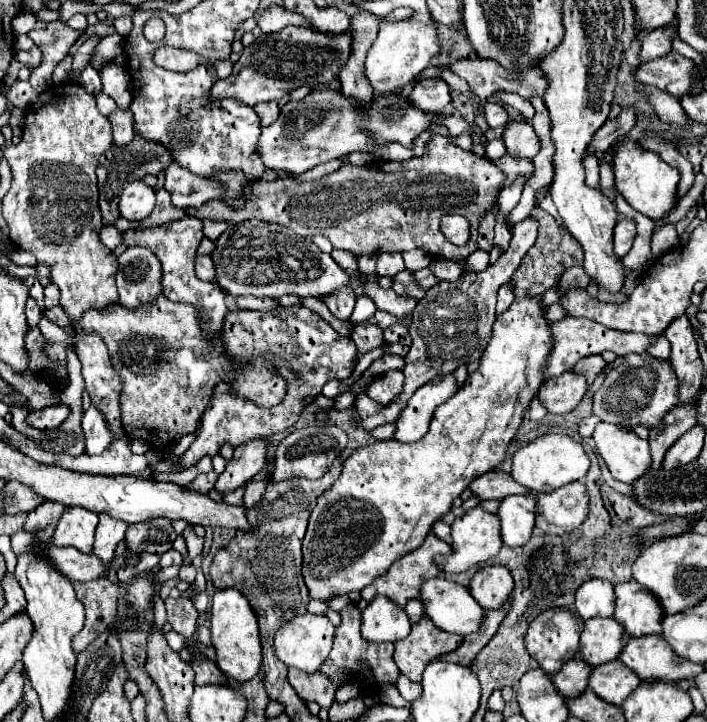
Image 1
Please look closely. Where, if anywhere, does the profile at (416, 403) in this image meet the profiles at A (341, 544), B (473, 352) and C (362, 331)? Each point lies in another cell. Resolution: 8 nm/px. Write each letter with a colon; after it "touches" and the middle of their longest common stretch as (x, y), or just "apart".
A: touches (430, 421)
B: touches (419, 388)
C: apart

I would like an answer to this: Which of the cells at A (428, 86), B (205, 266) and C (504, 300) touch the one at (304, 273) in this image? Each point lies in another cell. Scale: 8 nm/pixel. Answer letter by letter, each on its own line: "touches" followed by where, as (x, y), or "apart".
A: apart
B: touches (213, 267)
C: apart

